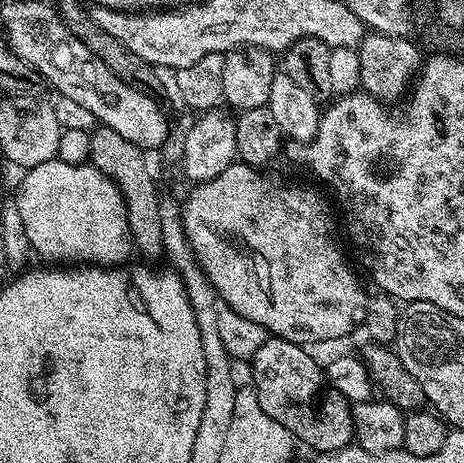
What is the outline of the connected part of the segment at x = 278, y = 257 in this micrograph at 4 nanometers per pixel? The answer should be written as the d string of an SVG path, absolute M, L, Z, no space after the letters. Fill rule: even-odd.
M233 161L218 177L205 183L195 184L191 188L193 191L189 193L188 200L183 200L181 210L181 221L184 223L185 237L189 241L190 249L193 250L194 257L197 258L210 285L216 291L219 302L225 303L235 314L240 314L247 320L256 321L258 325L264 326L269 336L301 345L328 343L331 339L344 339L356 326L359 328L363 324L370 295L369 292L364 292L364 287L360 284L359 277L352 272L352 267L348 264L343 249L336 244L336 235L332 232L333 208L330 206L329 200L327 198L324 200L314 188L303 187L300 183L283 183L278 176L267 175L268 173L267 170L259 167L251 167L249 163Z

